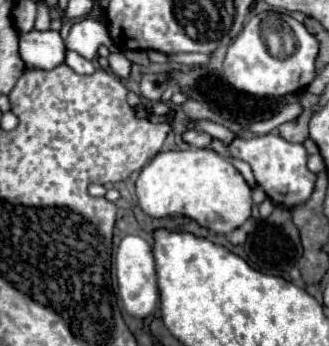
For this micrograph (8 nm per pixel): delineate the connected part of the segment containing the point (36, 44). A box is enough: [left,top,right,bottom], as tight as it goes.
[19,31,65,69]

